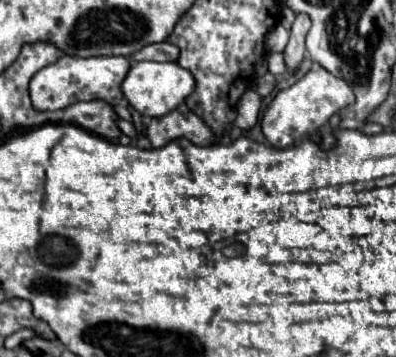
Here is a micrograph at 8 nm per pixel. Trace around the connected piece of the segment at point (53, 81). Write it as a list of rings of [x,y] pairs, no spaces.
[[[61,57],[57,63],[47,65],[35,73],[29,83],[29,95],[35,111],[57,111],[65,109],[79,101],[103,99],[111,105],[117,105],[123,99],[121,83],[129,71],[131,63],[127,57]]]

